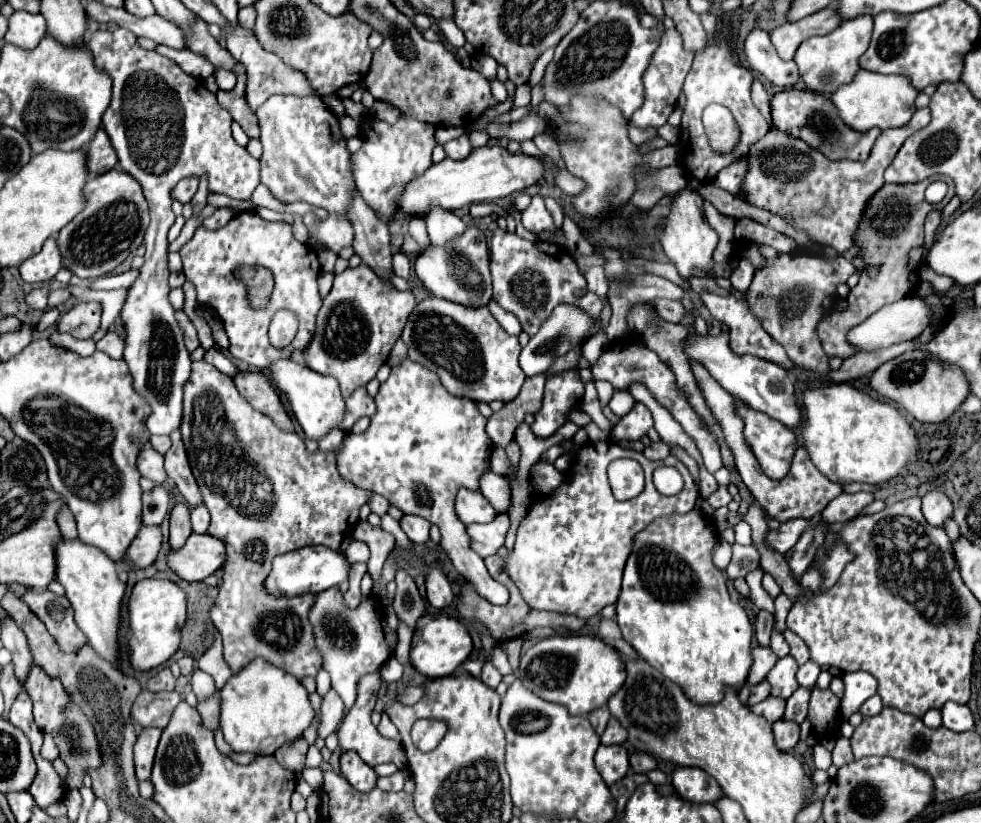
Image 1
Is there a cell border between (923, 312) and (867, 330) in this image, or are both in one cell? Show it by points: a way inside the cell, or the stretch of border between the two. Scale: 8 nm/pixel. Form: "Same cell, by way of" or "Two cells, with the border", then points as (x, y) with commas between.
Same cell, by way of (895, 319)

